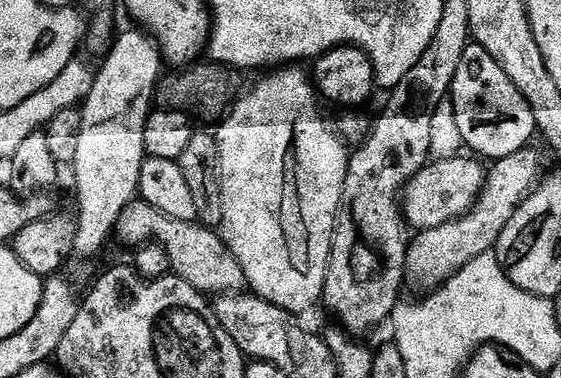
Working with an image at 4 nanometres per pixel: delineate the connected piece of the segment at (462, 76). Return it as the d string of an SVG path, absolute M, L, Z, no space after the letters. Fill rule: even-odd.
M472 44L467 47L465 60L454 77L452 102L453 98L459 120L466 122L462 134L475 155L499 160L525 150L533 143L530 141L539 129L534 107L517 90L505 68L483 46Z

